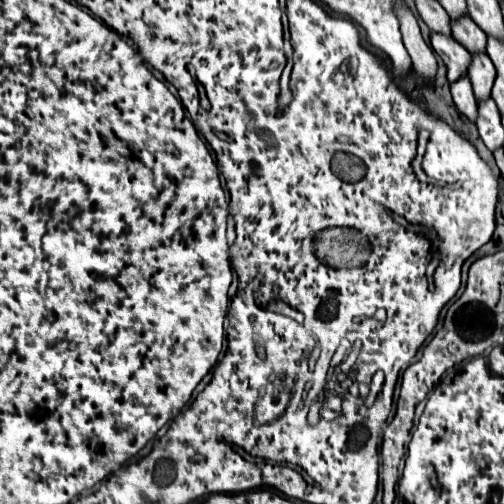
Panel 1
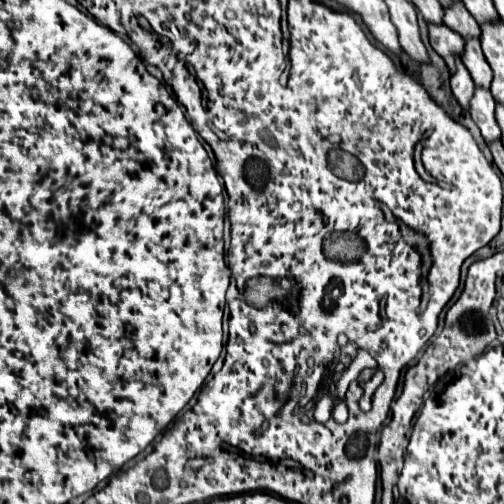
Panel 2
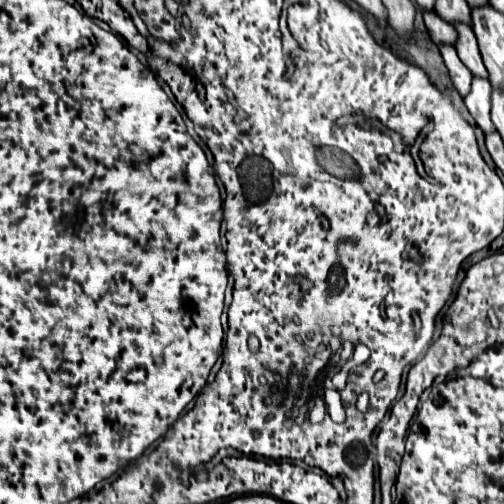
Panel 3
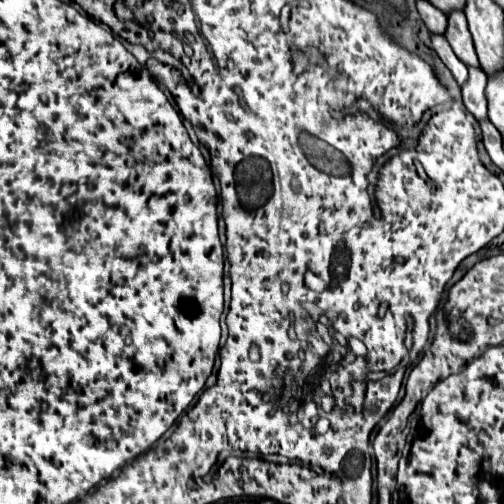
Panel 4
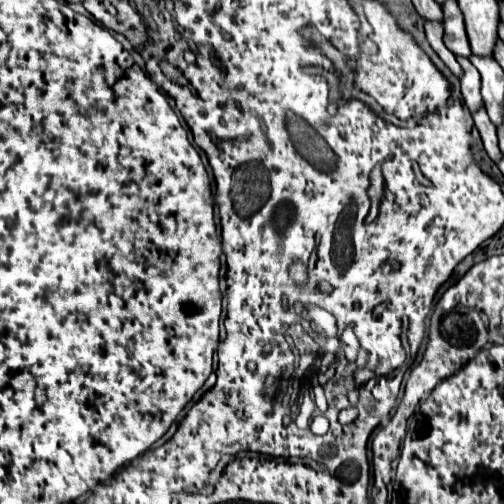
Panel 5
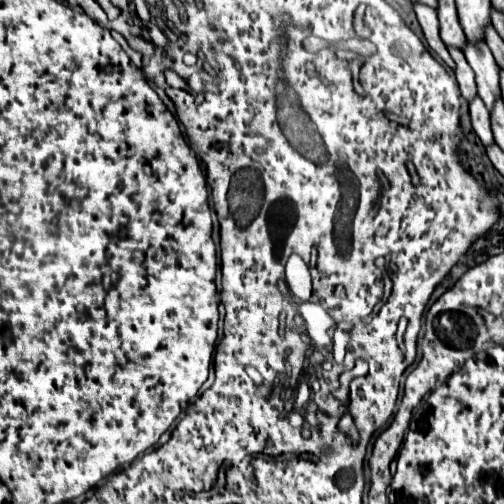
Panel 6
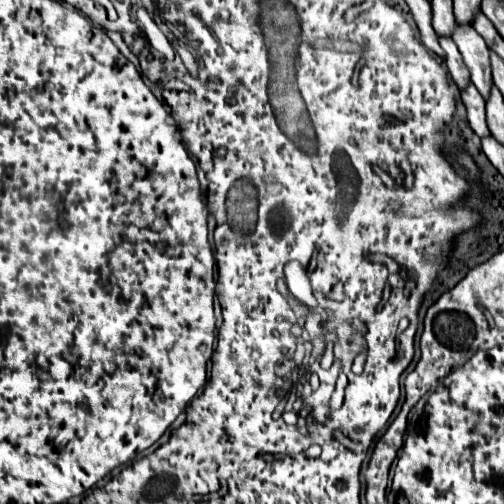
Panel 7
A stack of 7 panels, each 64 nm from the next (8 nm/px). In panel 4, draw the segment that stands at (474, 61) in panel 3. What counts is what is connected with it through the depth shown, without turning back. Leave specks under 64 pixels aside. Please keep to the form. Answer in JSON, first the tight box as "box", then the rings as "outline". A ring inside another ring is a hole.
{"box":[446,12,480,68],"outline":[[[452,12],[452,14],[448,16],[446,40],[450,42],[454,54],[456,54],[466,66],[480,68],[480,62],[476,60],[476,50],[472,48],[472,34],[468,32],[468,24],[466,24],[462,12]]]}

